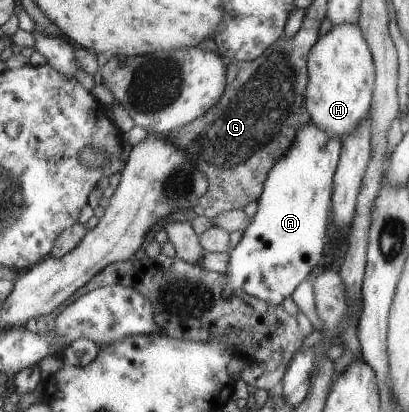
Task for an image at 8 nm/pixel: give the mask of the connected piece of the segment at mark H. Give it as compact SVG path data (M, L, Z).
M341 23L333 26L320 36L310 52L310 81L307 89L307 108L312 121L332 135L339 135L342 140L346 134L354 131L359 124L370 116L372 100L376 90L376 60L360 23Z

